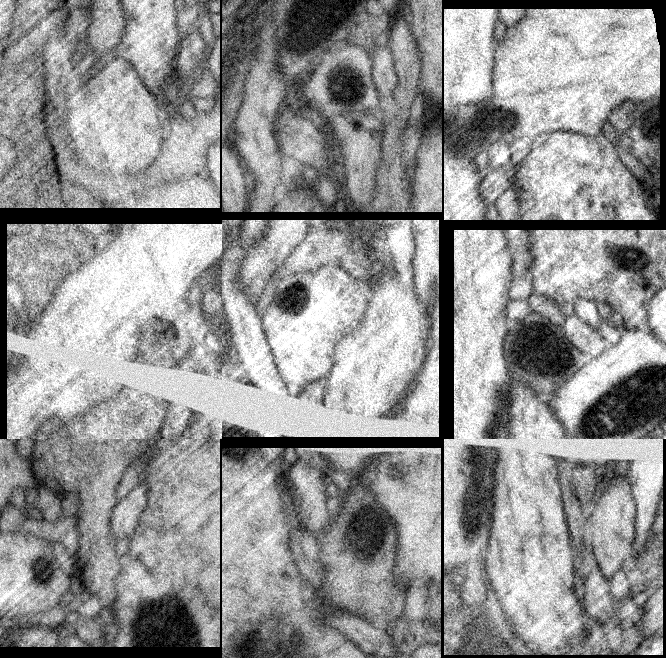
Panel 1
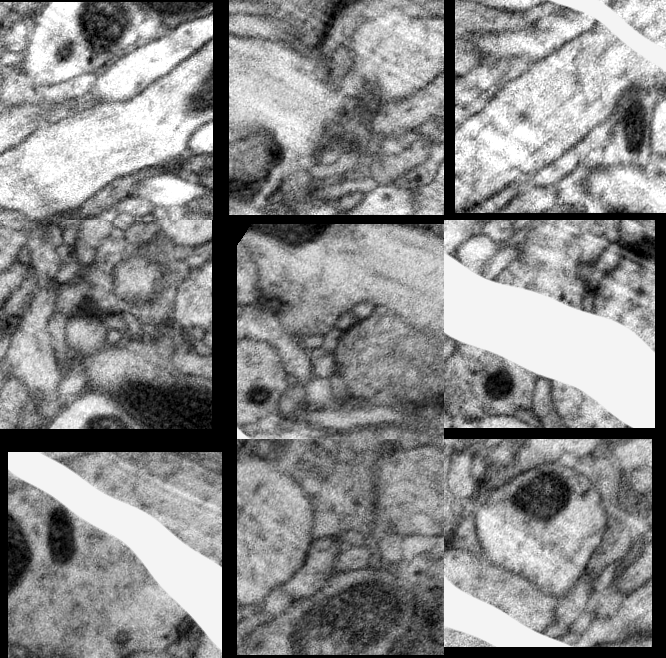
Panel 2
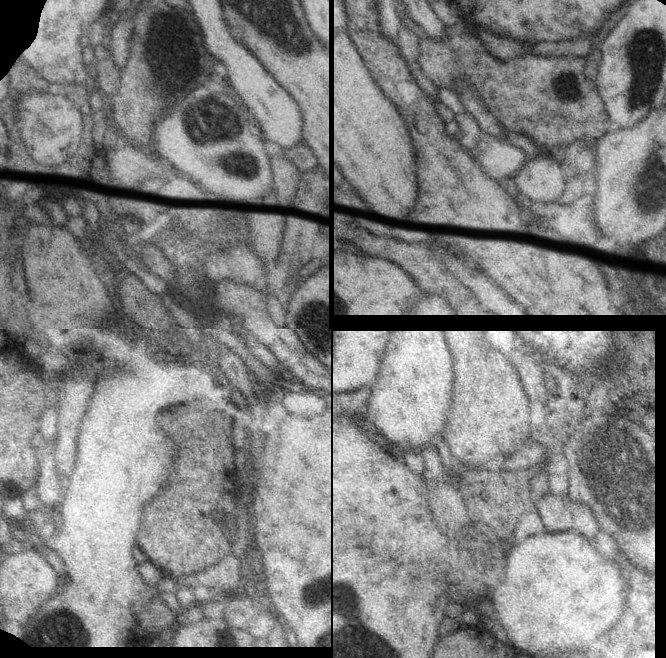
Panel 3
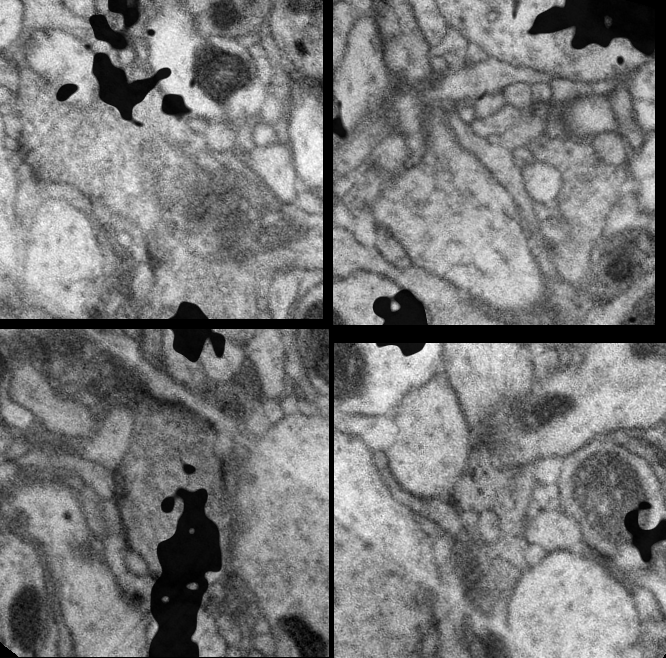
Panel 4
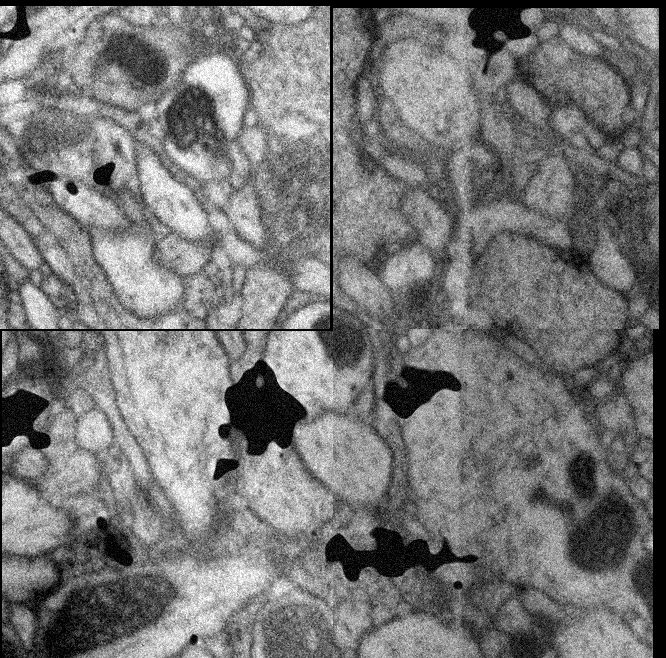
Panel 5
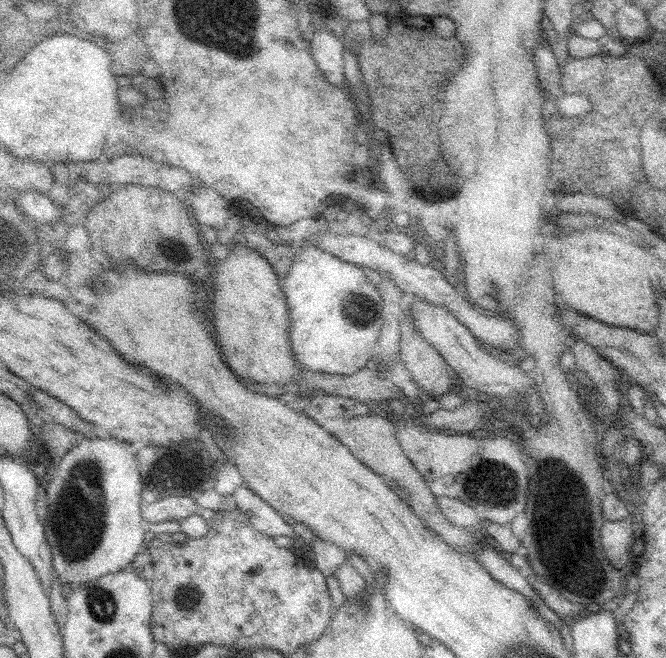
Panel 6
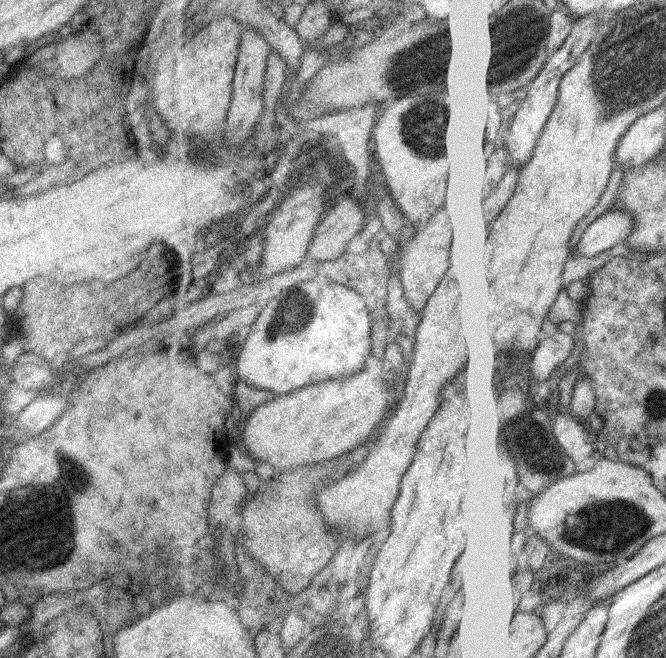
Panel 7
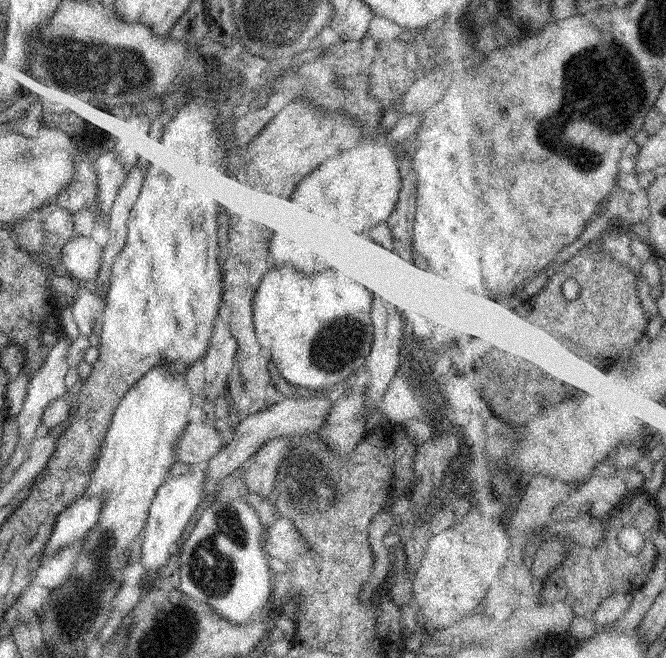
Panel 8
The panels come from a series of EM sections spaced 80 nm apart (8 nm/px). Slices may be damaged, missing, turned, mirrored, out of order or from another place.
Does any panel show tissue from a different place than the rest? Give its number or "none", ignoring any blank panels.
none

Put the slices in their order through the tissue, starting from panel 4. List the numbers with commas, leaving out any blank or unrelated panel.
4, 5, 8, 3, 2, 7, 6, 1

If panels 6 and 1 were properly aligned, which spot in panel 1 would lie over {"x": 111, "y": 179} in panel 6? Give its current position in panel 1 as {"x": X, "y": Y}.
{"x": 362, "y": 615}

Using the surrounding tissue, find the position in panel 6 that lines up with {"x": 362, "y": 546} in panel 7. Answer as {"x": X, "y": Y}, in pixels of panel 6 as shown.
{"x": 111, "y": 318}

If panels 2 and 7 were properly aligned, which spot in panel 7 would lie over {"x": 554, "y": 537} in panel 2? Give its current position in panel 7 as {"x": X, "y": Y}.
{"x": 328, "y": 340}

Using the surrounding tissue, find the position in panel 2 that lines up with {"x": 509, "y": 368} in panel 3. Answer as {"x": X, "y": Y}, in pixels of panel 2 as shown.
{"x": 486, "y": 69}

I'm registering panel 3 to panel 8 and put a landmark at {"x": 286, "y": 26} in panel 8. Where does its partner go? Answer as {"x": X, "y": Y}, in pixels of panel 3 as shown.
{"x": 592, "y": 448}

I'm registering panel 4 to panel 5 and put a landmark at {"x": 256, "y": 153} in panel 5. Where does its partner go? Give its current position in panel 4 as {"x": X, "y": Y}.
{"x": 217, "y": 153}

